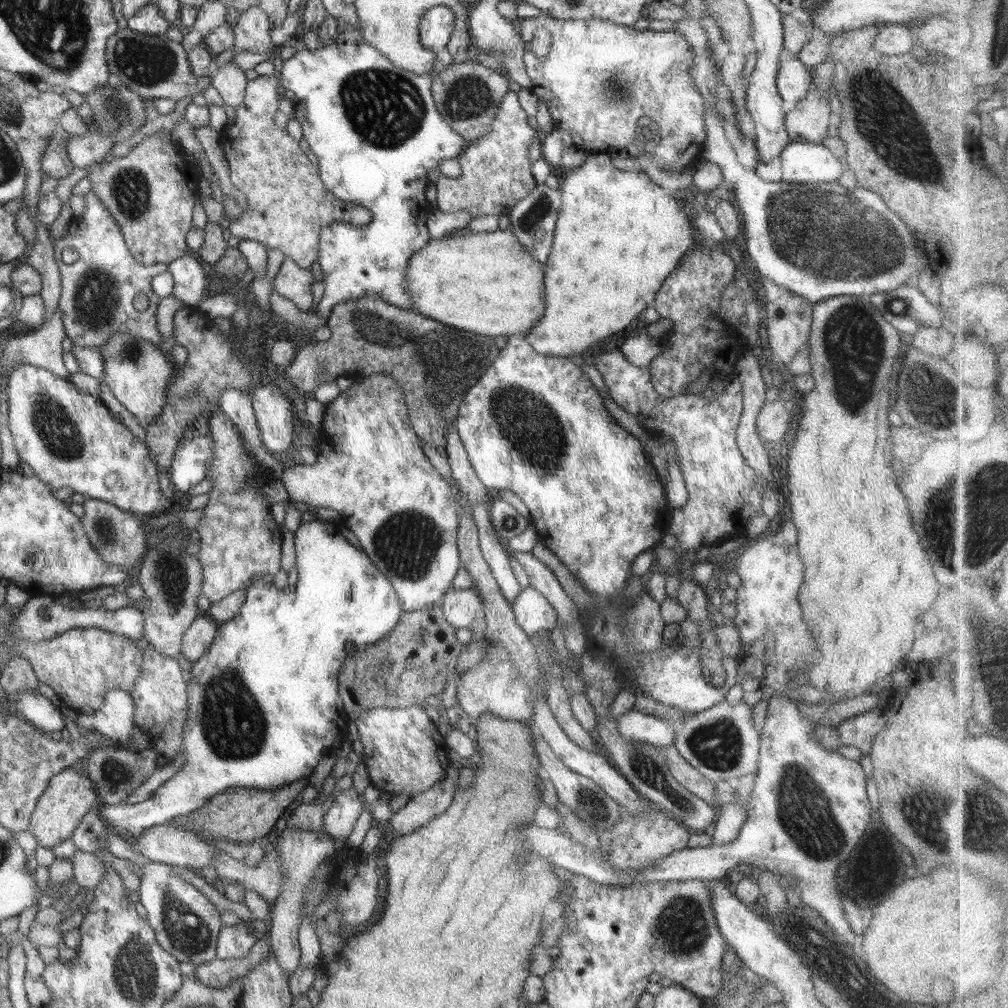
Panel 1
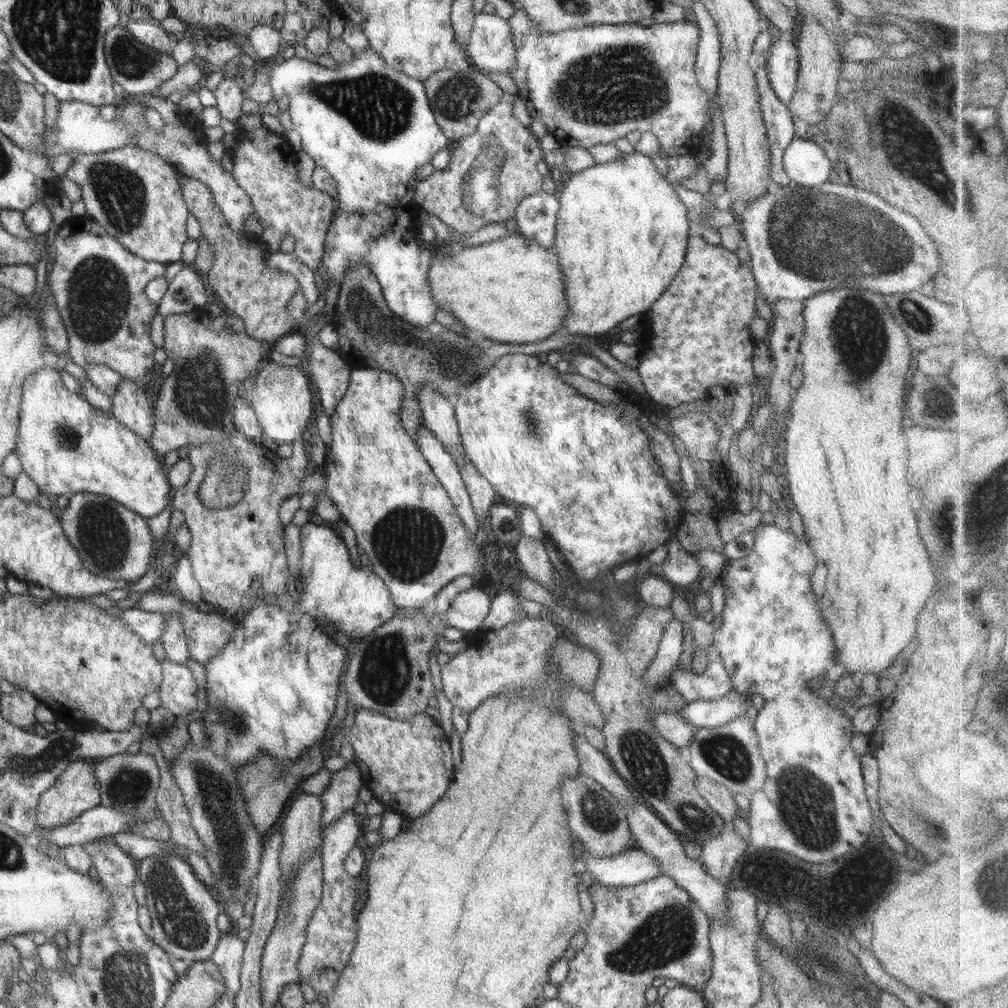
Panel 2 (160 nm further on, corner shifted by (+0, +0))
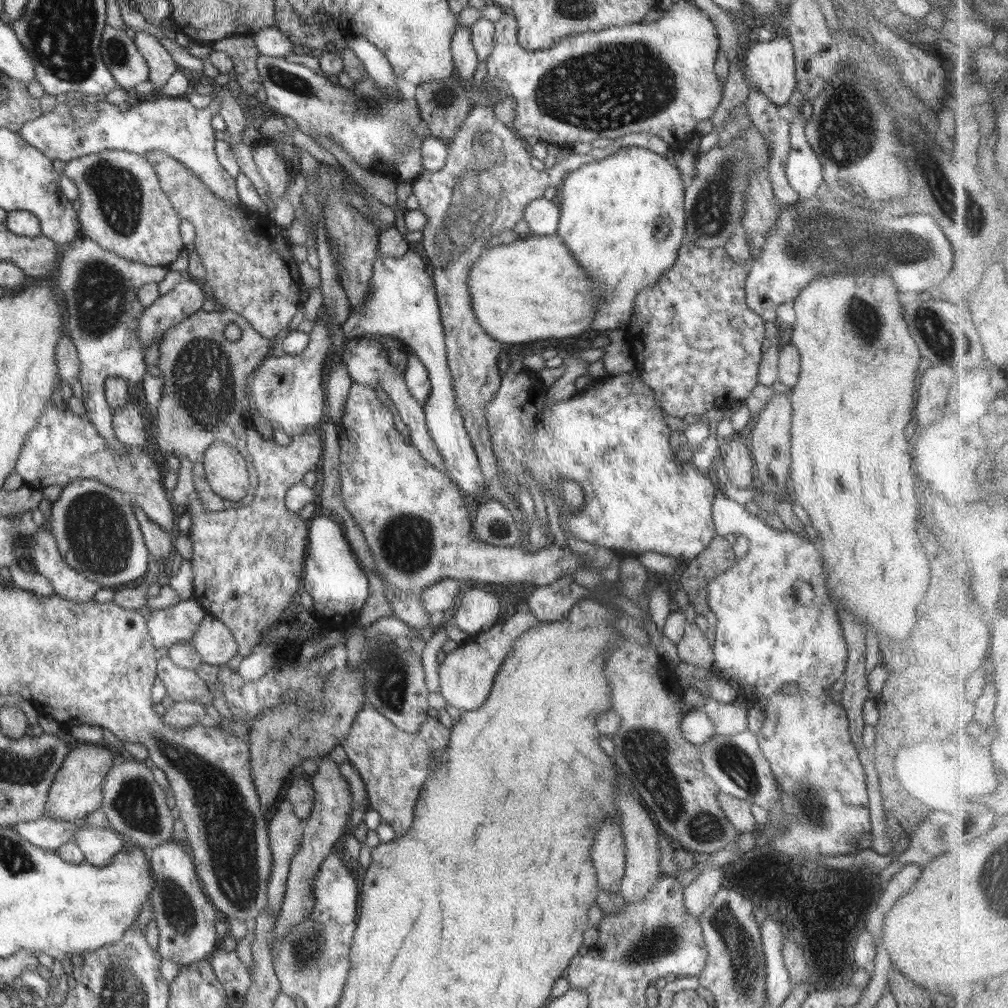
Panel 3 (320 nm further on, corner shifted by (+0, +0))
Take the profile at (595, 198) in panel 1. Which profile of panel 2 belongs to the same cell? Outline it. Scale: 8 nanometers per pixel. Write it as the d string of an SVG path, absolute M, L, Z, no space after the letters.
M635 152L624 154L606 163L595 163L592 167L577 173L566 174L565 179L559 184L557 195L561 205L557 214L555 240L552 249L556 252L556 260L558 260L560 270L564 274L562 282L564 282L564 290L566 290L568 298L568 310L570 311L566 315L566 323L560 331L568 333L570 337L574 334L604 334L610 329L618 327L627 318L647 314L654 302L667 290L680 271L687 252L688 237L692 236L690 234L688 208L680 200L674 185L656 169L649 156Z

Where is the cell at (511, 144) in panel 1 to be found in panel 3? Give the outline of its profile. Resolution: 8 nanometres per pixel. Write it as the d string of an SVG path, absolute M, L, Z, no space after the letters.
M475 105L456 134L447 140L445 167L438 172L423 171L411 185L413 195L419 200L417 209L427 220L421 230L419 251L433 276L452 388L485 478L484 492L488 499L500 502L509 510L518 523L523 541L529 524L513 491L499 475L485 413L485 406L496 397L500 387L502 377L496 362L501 358L502 343L494 340L474 318L468 273L480 252L489 246L488 238L504 230L513 230L524 218L526 206L544 197L549 185L559 188L565 173L559 166L554 171L536 171L530 165L533 156L526 138L497 119L493 108Z

